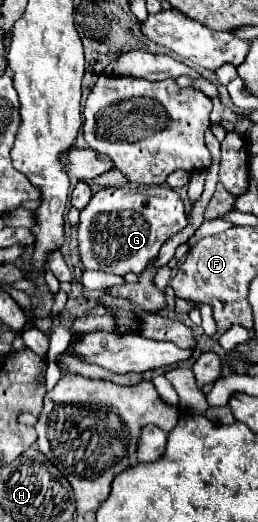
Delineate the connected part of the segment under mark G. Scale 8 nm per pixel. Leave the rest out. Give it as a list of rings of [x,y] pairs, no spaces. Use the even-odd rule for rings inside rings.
[[[103,187],[81,211],[77,239],[83,269],[115,275],[141,273],[159,247],[187,225],[183,199],[171,187]]]

